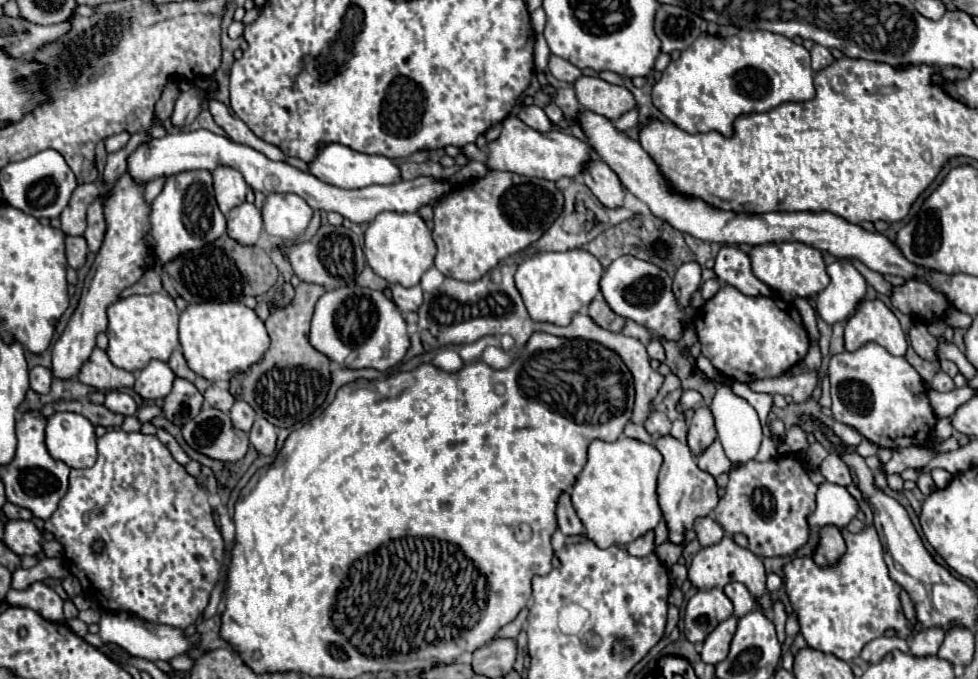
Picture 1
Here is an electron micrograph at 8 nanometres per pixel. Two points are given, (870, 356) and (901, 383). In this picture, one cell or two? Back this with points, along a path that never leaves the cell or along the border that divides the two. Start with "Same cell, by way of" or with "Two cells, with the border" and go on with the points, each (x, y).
Same cell, by way of (885, 370)

